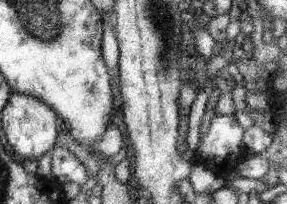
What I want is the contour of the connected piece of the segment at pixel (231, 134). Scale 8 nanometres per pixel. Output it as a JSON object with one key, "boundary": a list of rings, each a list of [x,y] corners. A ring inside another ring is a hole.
{"boundary":[[[216,114],[196,151],[199,163],[226,177],[245,159],[248,152],[247,148],[243,148],[241,138],[243,128],[233,115]]]}

